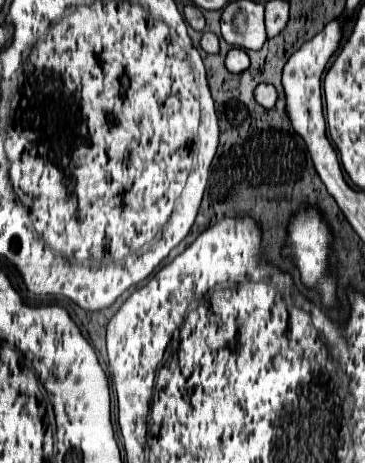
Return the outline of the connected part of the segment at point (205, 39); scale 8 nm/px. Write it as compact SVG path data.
M203 33L201 37L201 47L207 53L217 53L219 51L219 37L215 33Z

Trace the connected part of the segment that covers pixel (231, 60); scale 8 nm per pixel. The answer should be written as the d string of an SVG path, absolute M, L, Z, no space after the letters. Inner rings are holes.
M231 49L227 53L227 59L225 59L225 65L231 73L243 73L249 69L251 61L249 61L249 55L245 53L245 49Z

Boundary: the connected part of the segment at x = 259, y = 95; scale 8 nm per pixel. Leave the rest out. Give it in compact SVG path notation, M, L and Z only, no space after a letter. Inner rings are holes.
M261 83L261 85L255 89L255 99L257 99L257 103L261 103L265 109L271 109L271 107L277 103L277 89L275 89L273 85Z

